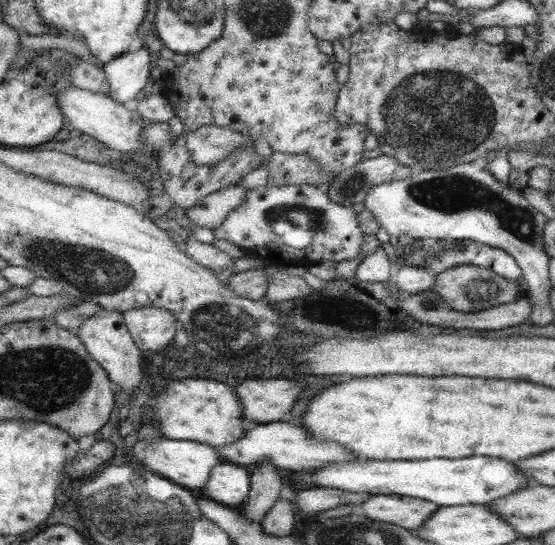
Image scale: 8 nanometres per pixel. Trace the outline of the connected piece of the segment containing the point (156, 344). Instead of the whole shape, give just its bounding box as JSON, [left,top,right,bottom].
[122,308,174,352]

